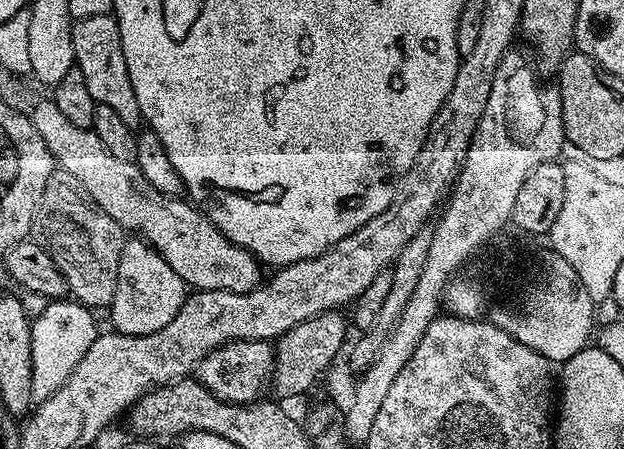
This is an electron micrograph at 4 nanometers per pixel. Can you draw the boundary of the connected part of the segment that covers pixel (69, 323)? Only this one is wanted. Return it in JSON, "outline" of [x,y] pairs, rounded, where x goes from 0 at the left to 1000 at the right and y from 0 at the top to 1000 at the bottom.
{"outline":[[[82,666],[63,699],[54,699],[50,717],[50,788],[53,791],[53,880],[56,893],[79,889],[85,871],[91,871],[117,835],[117,817],[130,808],[136,782],[149,773],[149,755],[155,755],[162,726],[152,717],[144,686],[128,679],[119,666]]]}

